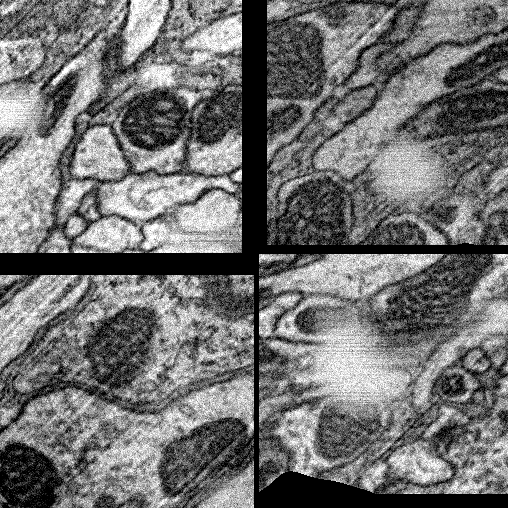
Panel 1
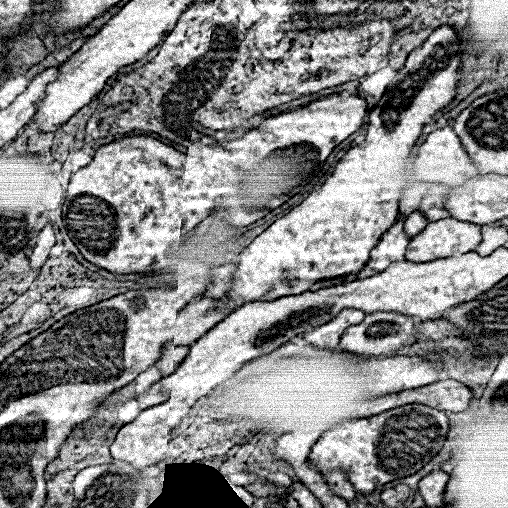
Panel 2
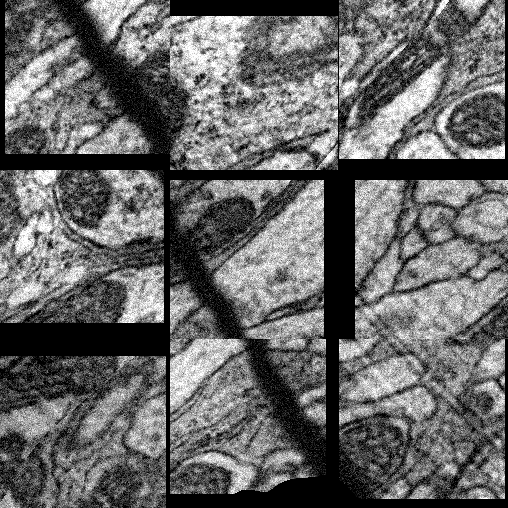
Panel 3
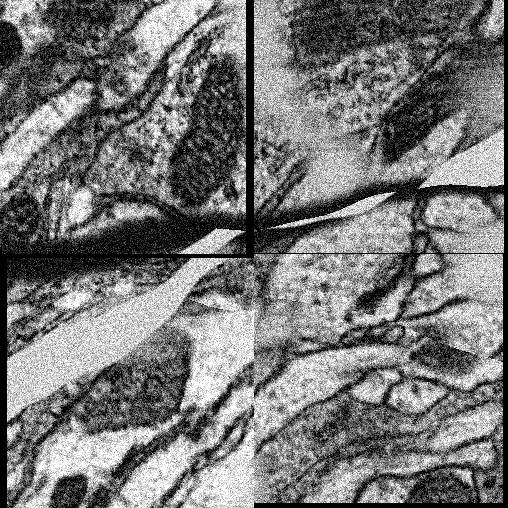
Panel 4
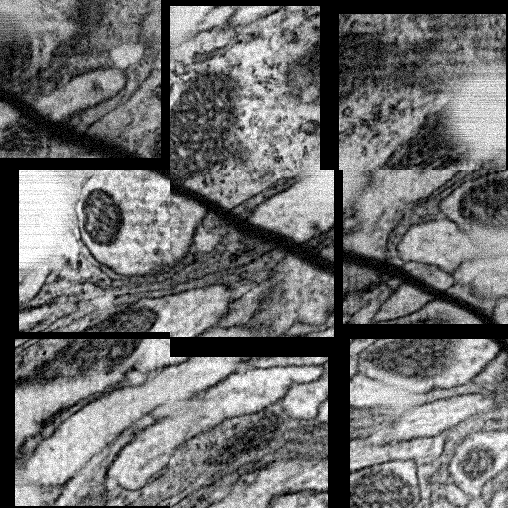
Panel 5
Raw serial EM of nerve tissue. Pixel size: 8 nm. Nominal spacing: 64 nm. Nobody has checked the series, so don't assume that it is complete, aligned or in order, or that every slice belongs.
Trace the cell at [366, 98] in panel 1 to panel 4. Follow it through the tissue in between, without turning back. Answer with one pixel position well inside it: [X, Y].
[233, 438]

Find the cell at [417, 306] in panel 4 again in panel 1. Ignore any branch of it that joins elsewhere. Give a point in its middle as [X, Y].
[107, 237]

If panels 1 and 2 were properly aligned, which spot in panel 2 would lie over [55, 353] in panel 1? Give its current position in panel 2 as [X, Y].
[123, 102]

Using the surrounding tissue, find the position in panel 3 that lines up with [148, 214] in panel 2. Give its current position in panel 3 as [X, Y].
[140, 188]

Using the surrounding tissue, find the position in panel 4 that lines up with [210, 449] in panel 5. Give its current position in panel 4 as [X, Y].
[287, 443]

